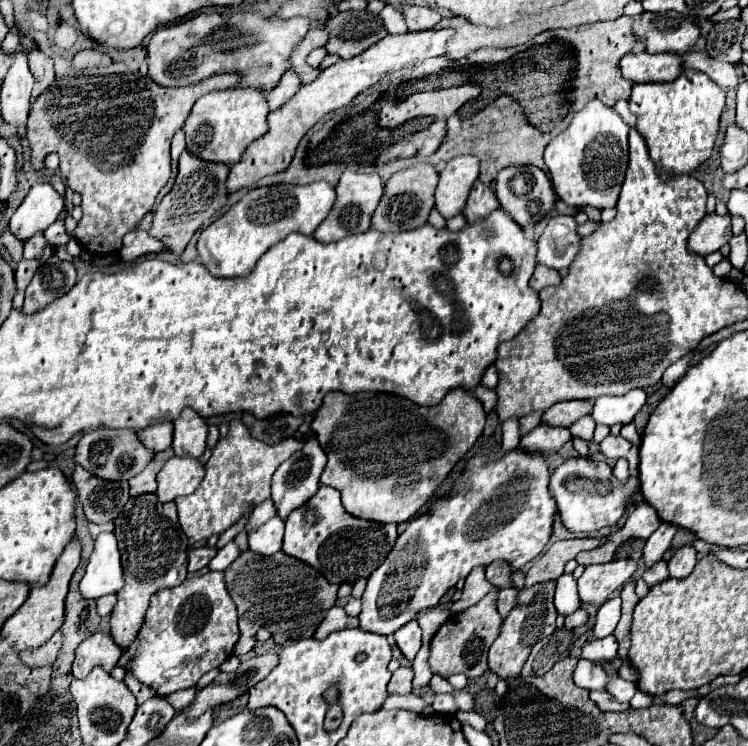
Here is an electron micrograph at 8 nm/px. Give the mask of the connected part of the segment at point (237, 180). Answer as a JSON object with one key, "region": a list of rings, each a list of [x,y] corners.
{"region":[[[451,28],[445,30],[421,30],[421,32],[405,32],[405,34],[395,34],[395,36],[385,36],[383,40],[379,40],[377,44],[373,44],[371,48],[367,48],[365,52],[361,52],[359,56],[351,58],[351,60],[339,60],[337,64],[329,66],[323,70],[323,74],[311,82],[311,84],[303,84],[299,88],[299,92],[287,102],[283,104],[279,110],[269,114],[269,132],[255,140],[243,154],[241,162],[231,166],[229,178],[227,178],[227,190],[235,192],[239,188],[251,186],[257,180],[269,176],[269,174],[277,174],[285,168],[289,168],[295,150],[301,142],[301,138],[329,112],[347,106],[357,94],[361,94],[363,90],[367,90],[369,86],[373,86],[375,82],[379,82],[383,76],[407,68],[411,64],[423,62],[427,58],[433,56],[443,56],[445,54],[445,44],[447,40],[453,36]]]}

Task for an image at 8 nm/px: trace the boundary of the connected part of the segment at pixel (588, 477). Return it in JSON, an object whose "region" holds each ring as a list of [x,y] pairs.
{"region":[[[569,458],[565,464],[561,464],[551,474],[549,490],[557,500],[559,516],[567,530],[571,532],[595,532],[605,526],[617,524],[617,520],[625,512],[625,500],[633,496],[633,490],[637,488],[637,482],[631,478],[627,484],[621,484],[613,472],[611,466],[605,462],[595,462],[591,458]]]}

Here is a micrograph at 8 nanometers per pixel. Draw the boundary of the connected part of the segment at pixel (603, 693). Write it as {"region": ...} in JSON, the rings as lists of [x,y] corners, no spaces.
{"region":[[[597,690],[597,692],[591,692],[591,700],[601,706],[601,710],[611,710],[611,712],[617,712],[617,710],[627,710],[629,704],[621,704],[617,702],[607,690]]]}

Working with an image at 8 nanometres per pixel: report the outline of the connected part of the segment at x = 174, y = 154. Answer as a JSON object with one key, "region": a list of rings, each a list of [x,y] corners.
{"region":[[[177,130],[177,134],[173,136],[173,144],[171,144],[171,158],[177,160],[183,150],[185,150],[185,136],[183,136],[183,130]]]}

